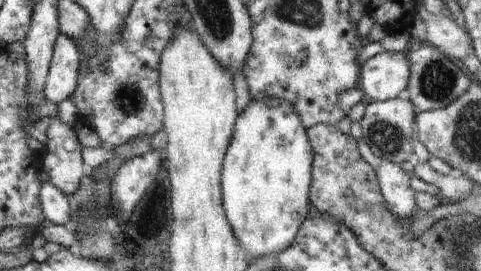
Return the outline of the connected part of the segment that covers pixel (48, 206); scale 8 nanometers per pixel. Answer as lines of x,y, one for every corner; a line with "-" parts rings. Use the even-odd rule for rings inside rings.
43,182
40,186
39,200
46,223
68,226
71,218
69,197
54,184

